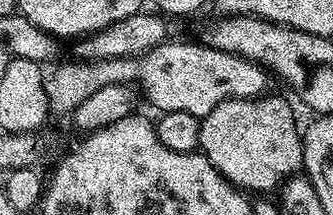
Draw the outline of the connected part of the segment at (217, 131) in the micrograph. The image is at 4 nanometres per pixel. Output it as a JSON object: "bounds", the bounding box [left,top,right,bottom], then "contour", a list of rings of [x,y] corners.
{"bounds":[198,97,303,194],"contour":[[[270,97],[226,101],[199,122],[198,152],[209,159],[211,166],[230,185],[248,194],[274,194],[288,178],[300,172],[303,164],[301,125],[295,122],[295,113],[289,102],[279,97]]]}

